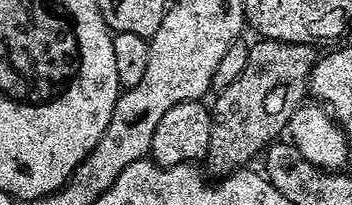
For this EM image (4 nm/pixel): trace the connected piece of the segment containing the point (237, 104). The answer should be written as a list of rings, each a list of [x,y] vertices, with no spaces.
[[[266,38],[256,42],[260,43],[249,46],[246,69],[238,73],[238,81],[219,88],[220,96],[210,103],[212,128],[206,164],[216,177],[247,168],[256,154],[257,158],[268,144],[277,142],[287,132],[290,117],[294,117],[309,94],[308,78],[318,58],[315,46]]]

